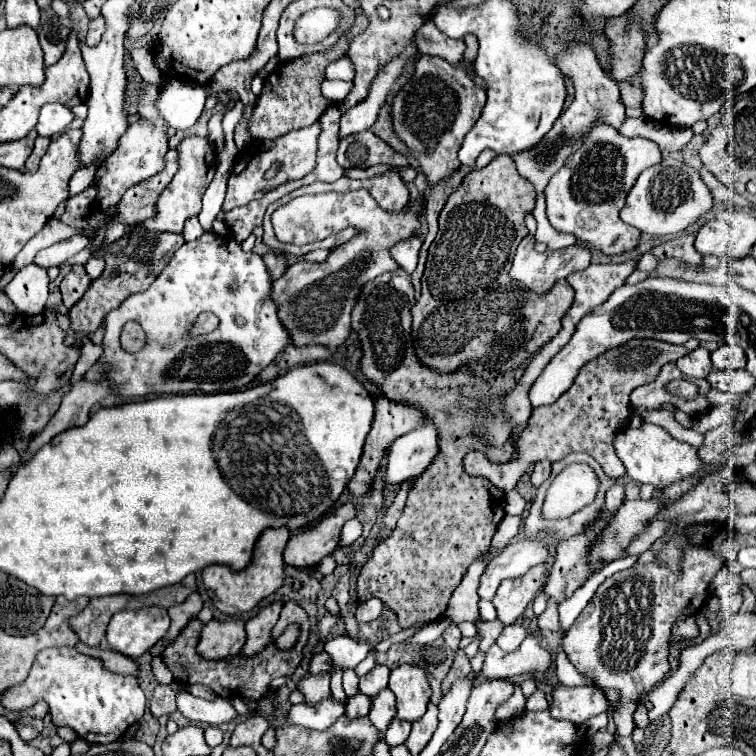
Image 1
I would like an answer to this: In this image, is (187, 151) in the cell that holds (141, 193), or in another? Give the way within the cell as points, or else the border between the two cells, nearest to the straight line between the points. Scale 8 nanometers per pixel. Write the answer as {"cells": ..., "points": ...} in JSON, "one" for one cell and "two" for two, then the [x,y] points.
{"cells":"two","points":[[142,222],[157,216],[157,201],[161,193],[166,189],[166,186],[176,175],[178,155],[175,150]]}

